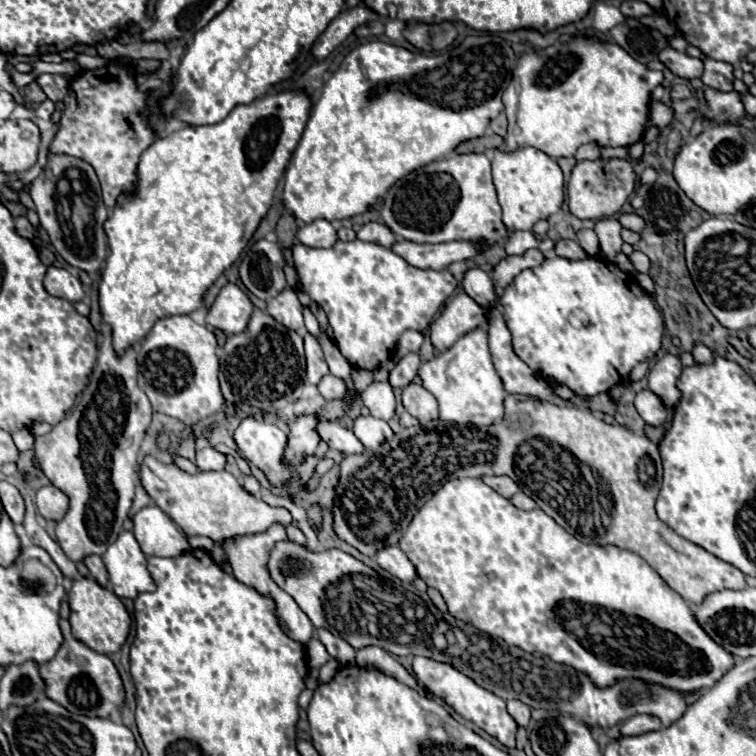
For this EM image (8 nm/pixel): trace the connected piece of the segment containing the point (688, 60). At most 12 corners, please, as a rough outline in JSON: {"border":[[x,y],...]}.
{"border":[[672,47],[658,57],[664,67],[684,79],[702,75],[702,59]]}

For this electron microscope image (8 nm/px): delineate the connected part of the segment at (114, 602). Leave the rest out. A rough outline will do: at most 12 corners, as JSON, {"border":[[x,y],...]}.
{"border":[[94,577],[72,581],[70,625],[98,653],[116,653],[132,619]]}

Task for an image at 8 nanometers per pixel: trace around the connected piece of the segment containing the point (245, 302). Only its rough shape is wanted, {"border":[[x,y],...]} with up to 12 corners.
{"border":[[226,283],[206,313],[206,323],[226,335],[242,333],[254,305]]}

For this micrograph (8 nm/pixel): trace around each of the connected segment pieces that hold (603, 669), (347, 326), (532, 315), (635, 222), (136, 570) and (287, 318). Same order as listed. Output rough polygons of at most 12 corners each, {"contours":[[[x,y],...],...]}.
{"contours":[[[482,479],[398,545],[448,613],[692,693],[736,663],[640,555]],[[294,243],[300,289],[356,369],[456,291],[386,247]],[[600,257],[500,297],[514,353],[580,397],[662,347],[650,293]],[[636,213],[620,215],[618,221],[630,231],[642,231],[644,219]],[[132,531],[102,559],[112,591],[136,599],[156,589]],[[286,287],[268,303],[284,327],[302,331],[302,305]]]}

